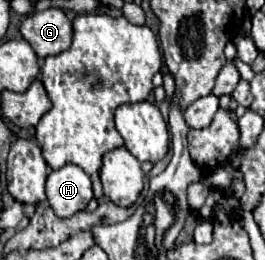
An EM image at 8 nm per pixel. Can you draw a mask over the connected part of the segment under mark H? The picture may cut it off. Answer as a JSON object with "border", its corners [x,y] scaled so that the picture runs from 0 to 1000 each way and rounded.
{"border":[[[257,627],[181,673],[174,758],[219,835],[264,835],[340,781],[347,696],[294,635]]]}

